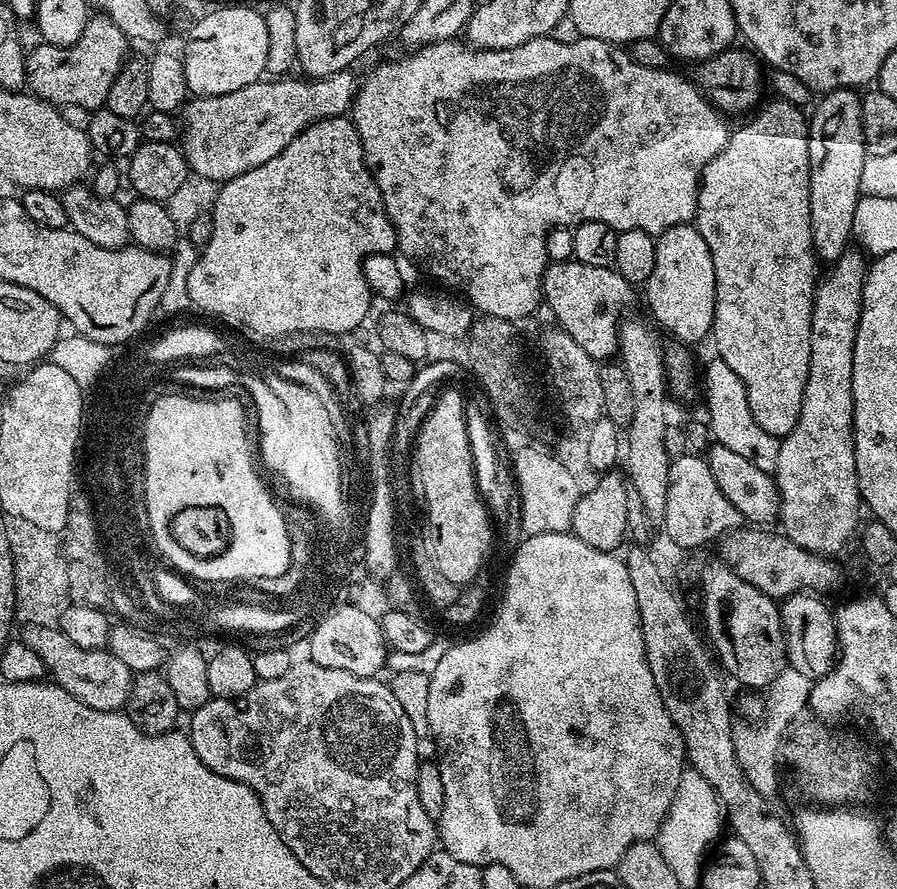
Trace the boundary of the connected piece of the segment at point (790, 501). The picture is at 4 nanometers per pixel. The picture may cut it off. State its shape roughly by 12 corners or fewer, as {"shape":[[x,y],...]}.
{"shape":[[866,256],[812,297],[810,370],[780,440],[783,535],[831,557],[862,513],[852,371]]}

